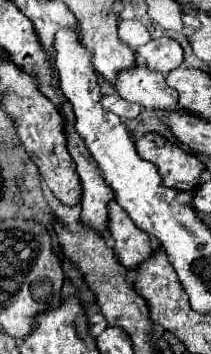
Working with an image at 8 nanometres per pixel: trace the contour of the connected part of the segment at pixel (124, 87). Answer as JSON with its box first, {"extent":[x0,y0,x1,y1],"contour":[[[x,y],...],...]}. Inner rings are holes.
{"extent":[116,63,178,111],"contour":[[[142,63],[136,69],[120,73],[116,91],[126,101],[138,103],[144,109],[160,111],[178,111],[178,95],[170,89],[160,73],[148,71]]]}

